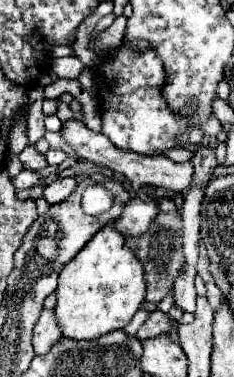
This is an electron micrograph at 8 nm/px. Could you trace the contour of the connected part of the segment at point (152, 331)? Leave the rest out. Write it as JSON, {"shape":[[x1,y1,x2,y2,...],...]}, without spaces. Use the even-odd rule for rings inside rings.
{"shape":[[155,310,155,312,147,318,147,322,139,328,137,336,139,336,139,340,157,338,157,336,161,336,161,334,171,334,173,328,177,328,177,322,173,322,173,320,169,318,169,314,161,312,161,310]]}

